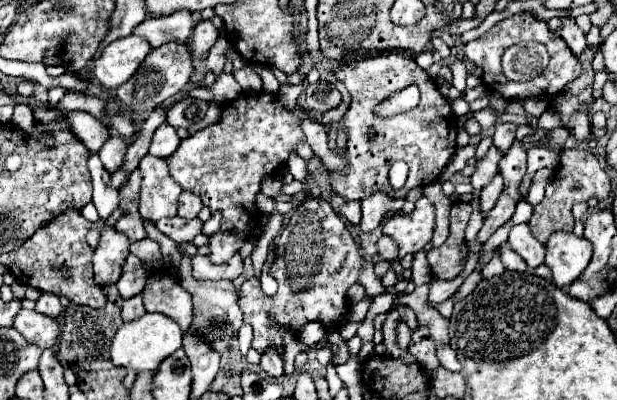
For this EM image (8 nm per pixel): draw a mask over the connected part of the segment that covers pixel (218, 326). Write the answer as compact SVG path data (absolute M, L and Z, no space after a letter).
M182 254L178 274L180 274L180 284L192 294L192 300L194 300L194 320L192 320L190 328L186 330L186 334L198 336L214 352L226 354L232 346L236 332L242 326L242 312L240 312L240 306L238 306L238 292L234 292L234 284L230 280L218 280L218 282L194 280L192 278L192 262L190 262L188 254Z

